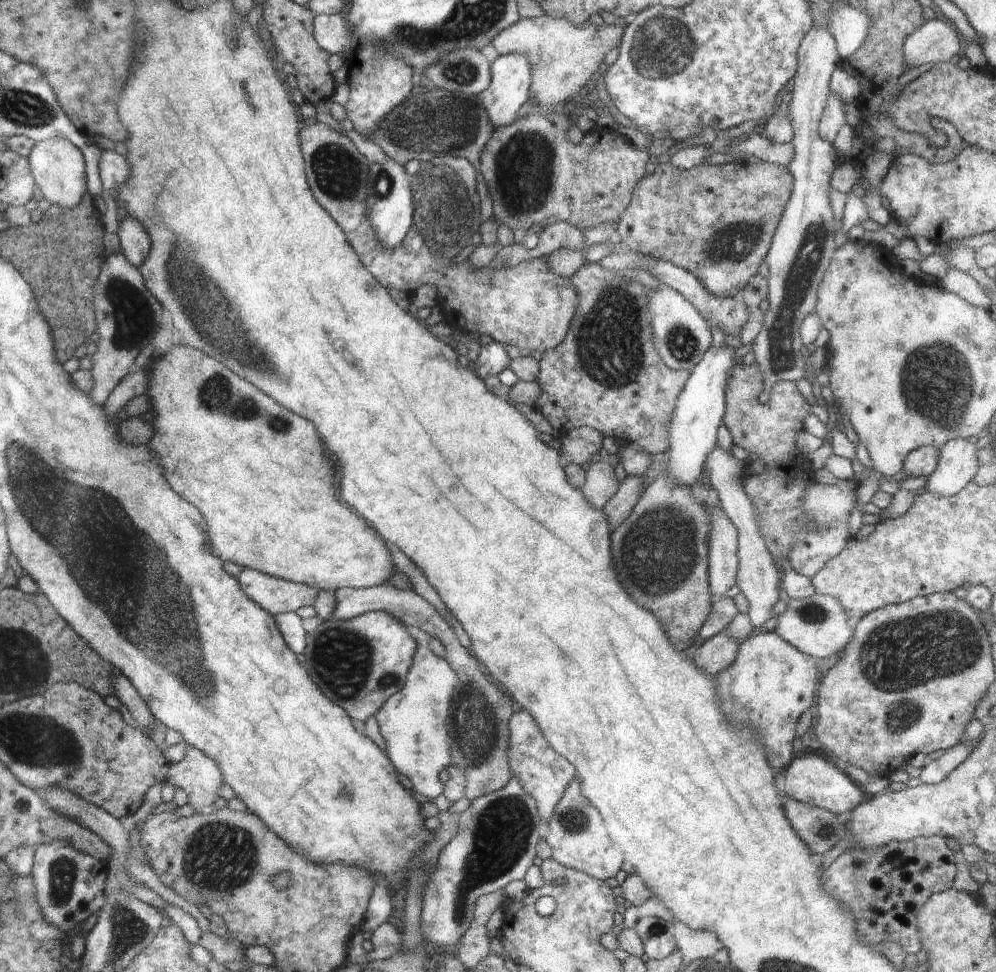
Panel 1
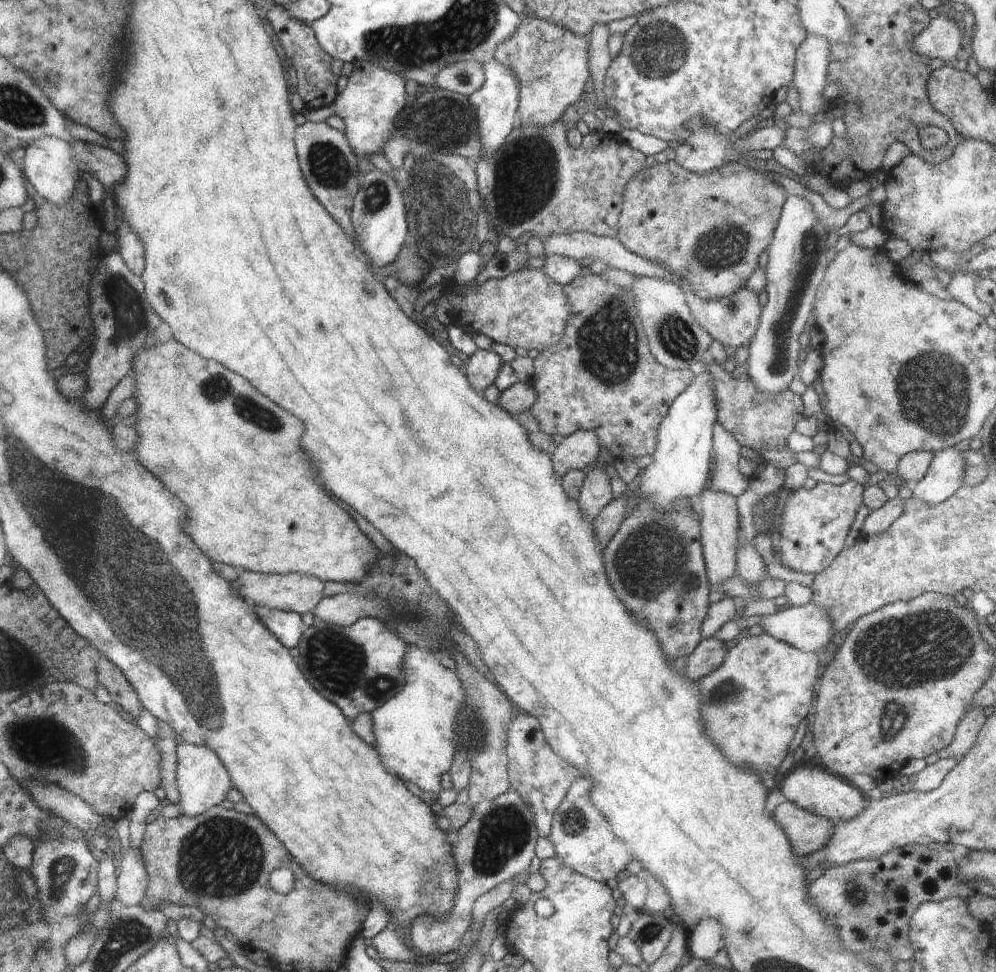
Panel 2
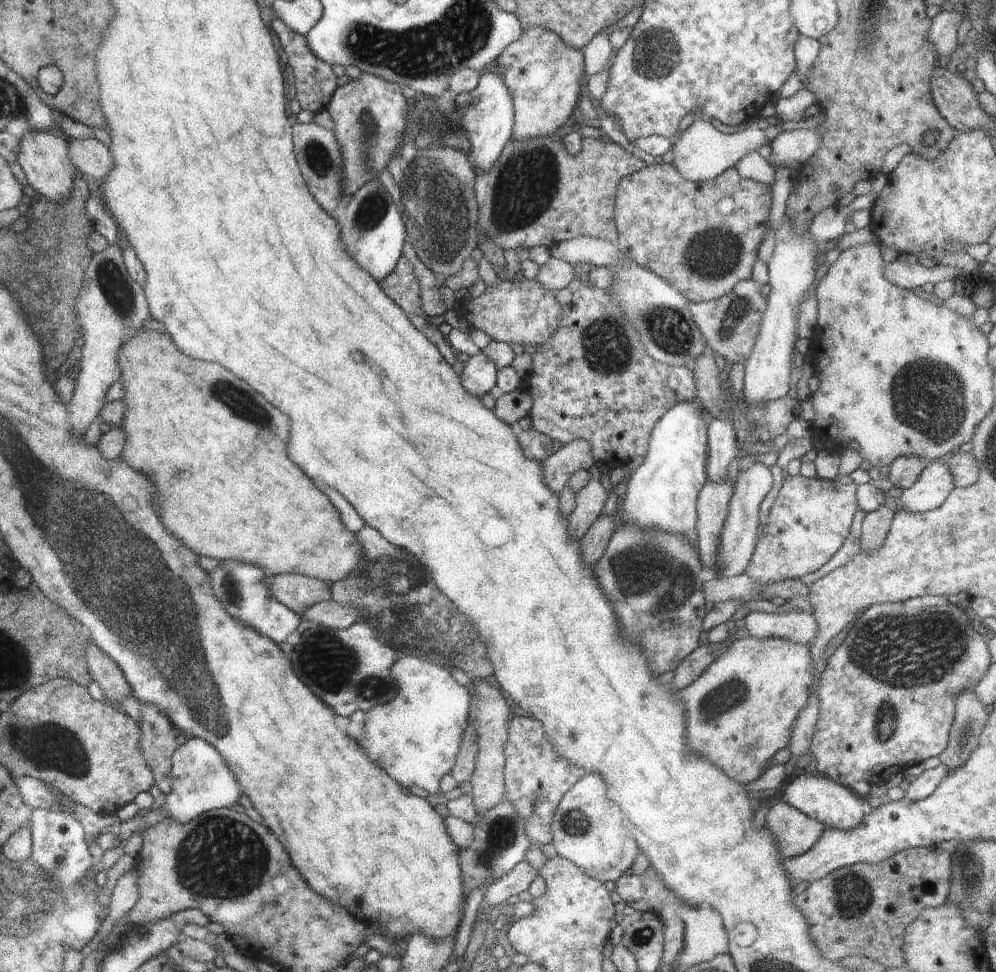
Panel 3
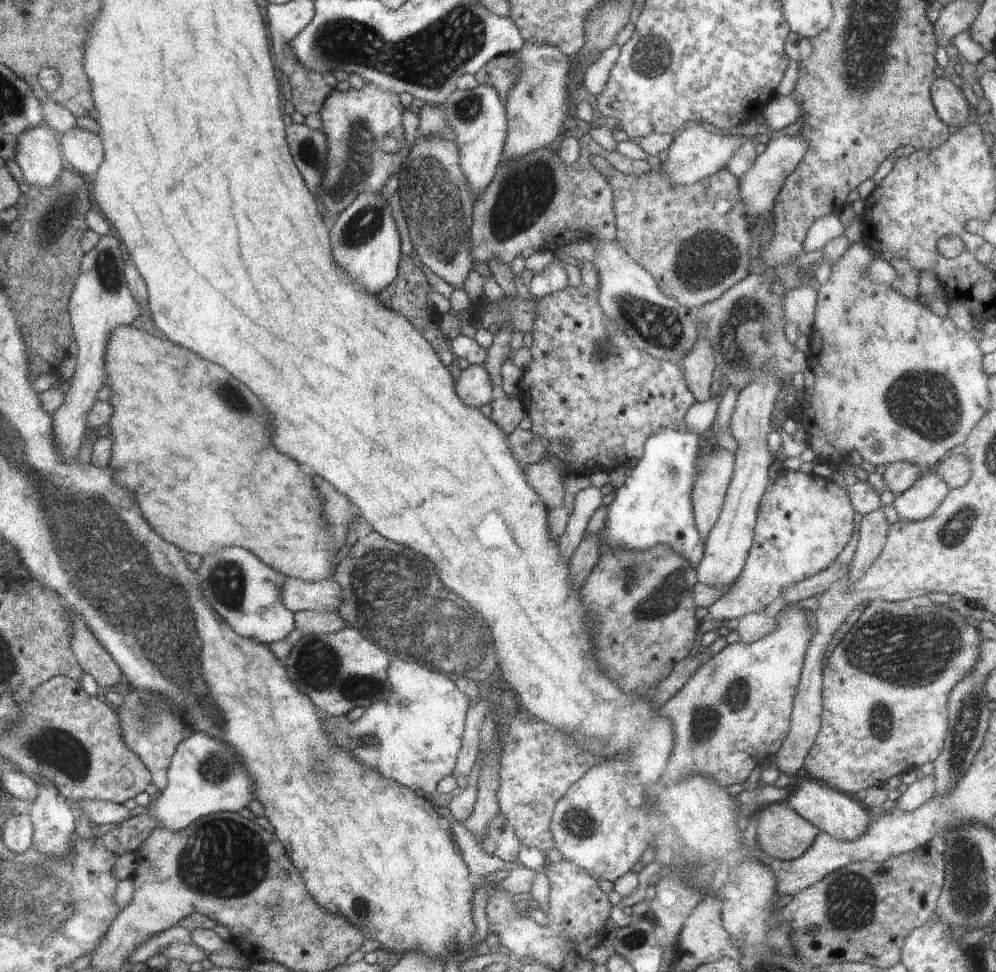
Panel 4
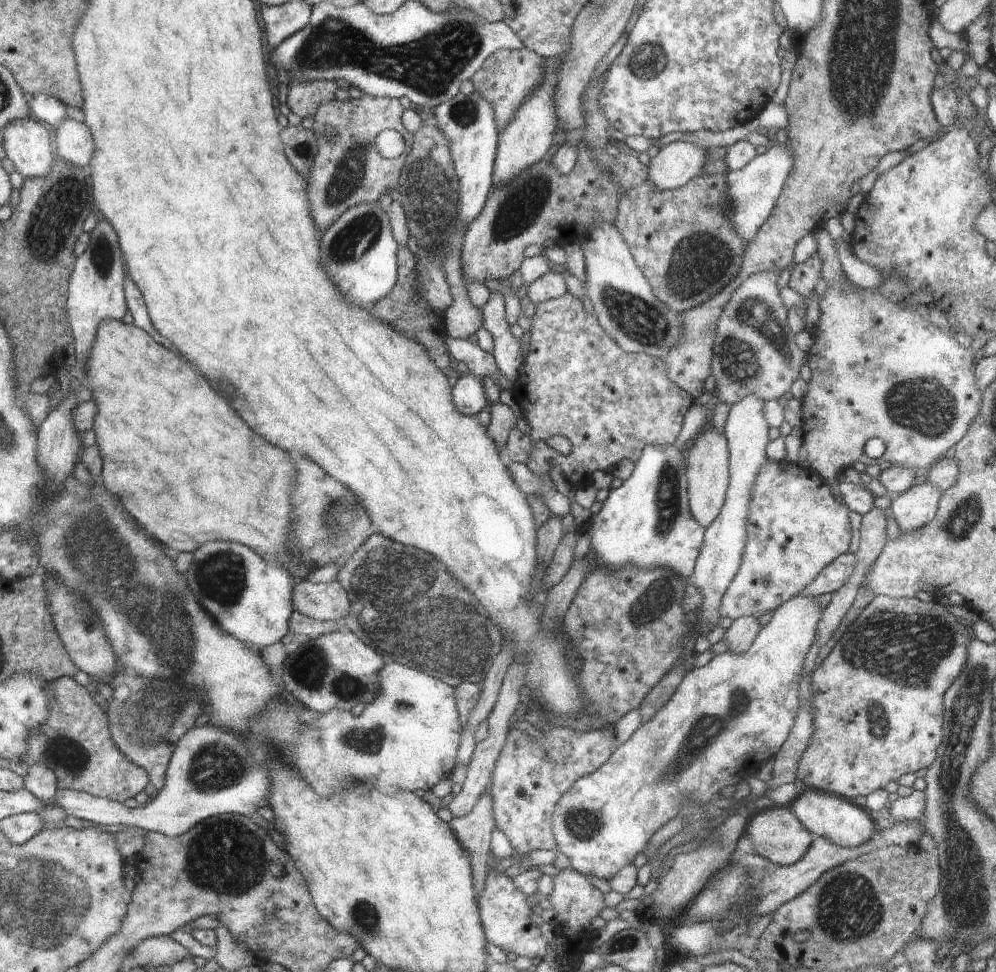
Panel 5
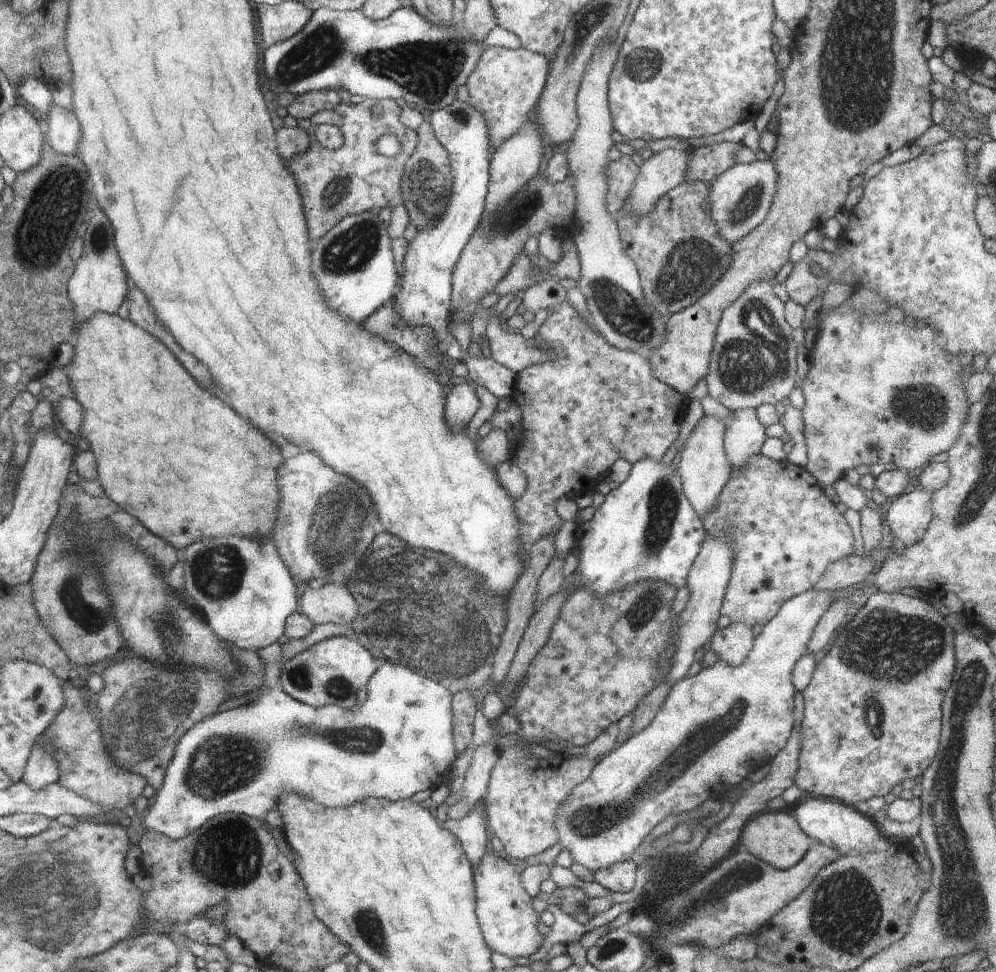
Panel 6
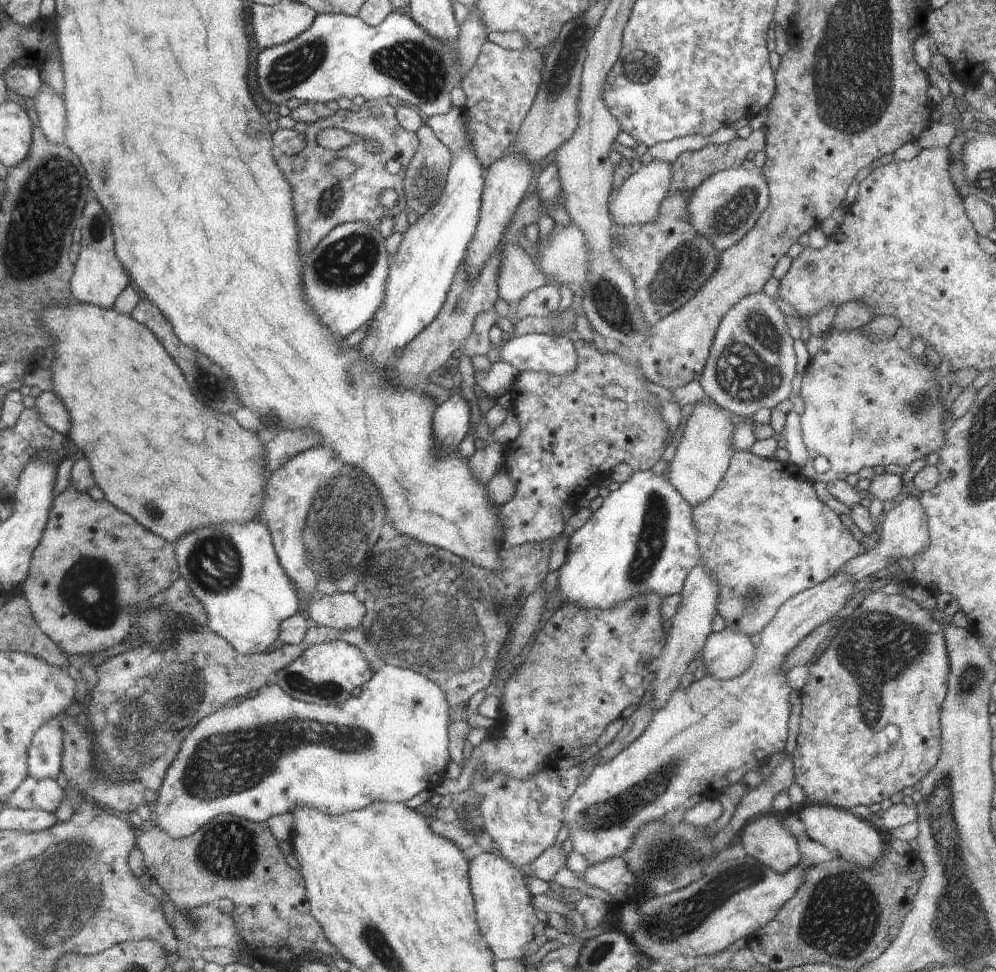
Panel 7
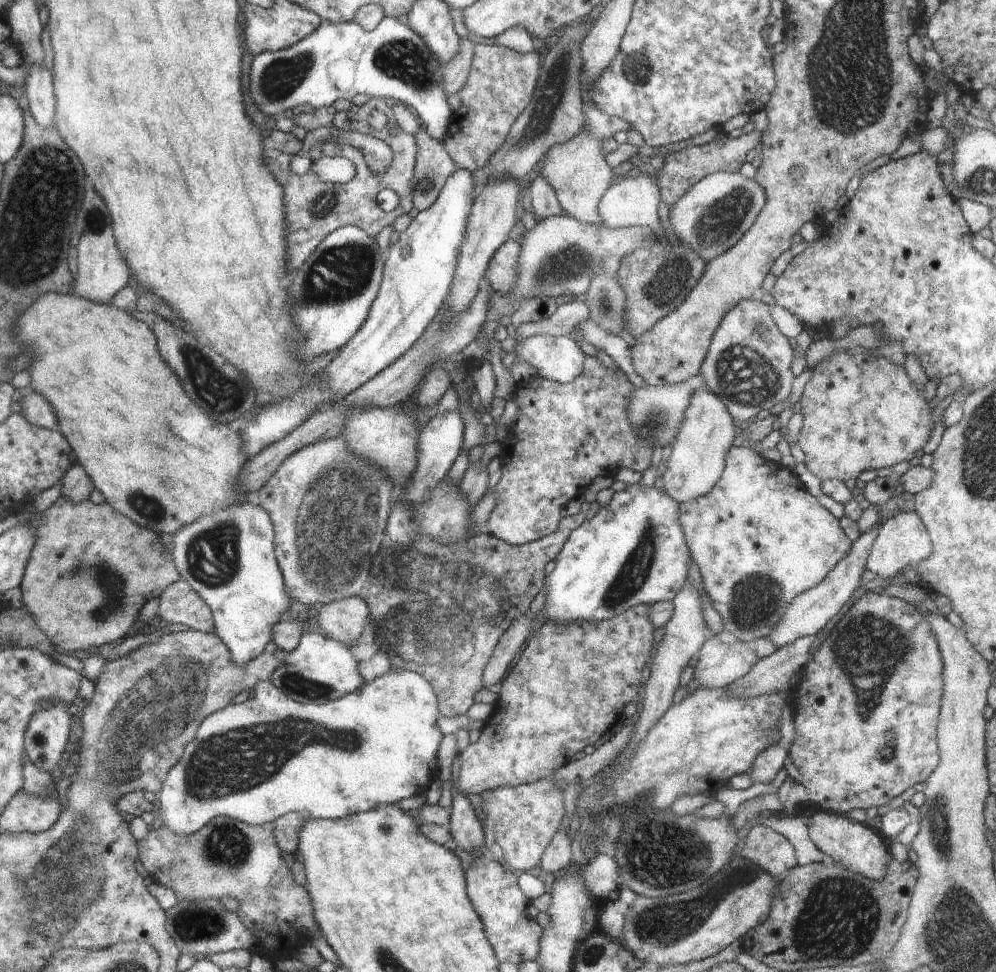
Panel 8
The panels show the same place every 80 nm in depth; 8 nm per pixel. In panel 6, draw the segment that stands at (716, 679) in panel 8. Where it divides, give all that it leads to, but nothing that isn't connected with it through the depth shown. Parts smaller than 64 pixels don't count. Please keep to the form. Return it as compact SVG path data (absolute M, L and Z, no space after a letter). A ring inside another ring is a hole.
M740 623L716 629L709 640L711 651L729 667L739 667L746 660L753 641L752 627Z

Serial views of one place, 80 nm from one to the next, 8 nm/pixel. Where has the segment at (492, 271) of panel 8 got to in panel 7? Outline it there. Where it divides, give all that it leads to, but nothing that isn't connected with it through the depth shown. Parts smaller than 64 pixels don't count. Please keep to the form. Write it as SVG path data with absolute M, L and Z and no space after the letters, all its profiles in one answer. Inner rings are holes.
M508 243L502 249L497 276L497 293L499 294L500 305L505 306L506 309L512 309L521 298L542 285L548 284L548 282L549 278L538 270L532 256L518 243Z

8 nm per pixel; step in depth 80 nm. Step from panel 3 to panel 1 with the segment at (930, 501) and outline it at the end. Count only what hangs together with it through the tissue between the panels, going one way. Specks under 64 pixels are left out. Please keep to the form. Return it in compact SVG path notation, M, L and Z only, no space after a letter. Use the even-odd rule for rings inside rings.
M968 439L949 440L939 449L936 468L921 491L941 497L958 494L977 471L977 450Z

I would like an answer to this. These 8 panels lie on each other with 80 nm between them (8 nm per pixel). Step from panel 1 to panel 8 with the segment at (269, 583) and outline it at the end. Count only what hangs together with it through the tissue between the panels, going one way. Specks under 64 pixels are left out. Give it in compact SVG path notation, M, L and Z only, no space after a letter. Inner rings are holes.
M360 595L332 601L324 605L320 612L313 611L311 626L352 648L366 628L364 624L368 620L368 614L371 614L366 603Z

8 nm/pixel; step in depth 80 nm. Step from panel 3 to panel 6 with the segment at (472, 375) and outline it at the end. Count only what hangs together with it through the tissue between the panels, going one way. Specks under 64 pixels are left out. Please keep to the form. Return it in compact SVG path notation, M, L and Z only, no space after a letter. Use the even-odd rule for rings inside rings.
M471 382L454 385L446 398L446 420L454 432L462 433L479 407L480 401Z

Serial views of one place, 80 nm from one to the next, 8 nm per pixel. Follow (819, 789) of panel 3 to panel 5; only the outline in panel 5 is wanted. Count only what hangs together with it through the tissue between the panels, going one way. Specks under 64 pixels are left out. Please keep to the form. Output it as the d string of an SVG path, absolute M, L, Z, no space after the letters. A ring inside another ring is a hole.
M800 787L798 796L794 799L792 810L802 826L814 837L822 837L839 847L851 849L868 843L876 834L878 826L873 815L867 810L854 804L853 801L819 791Z

